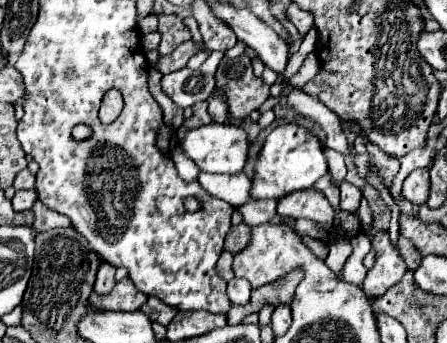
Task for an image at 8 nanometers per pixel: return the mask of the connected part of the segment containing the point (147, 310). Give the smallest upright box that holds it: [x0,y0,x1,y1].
[140,298,176,326]

